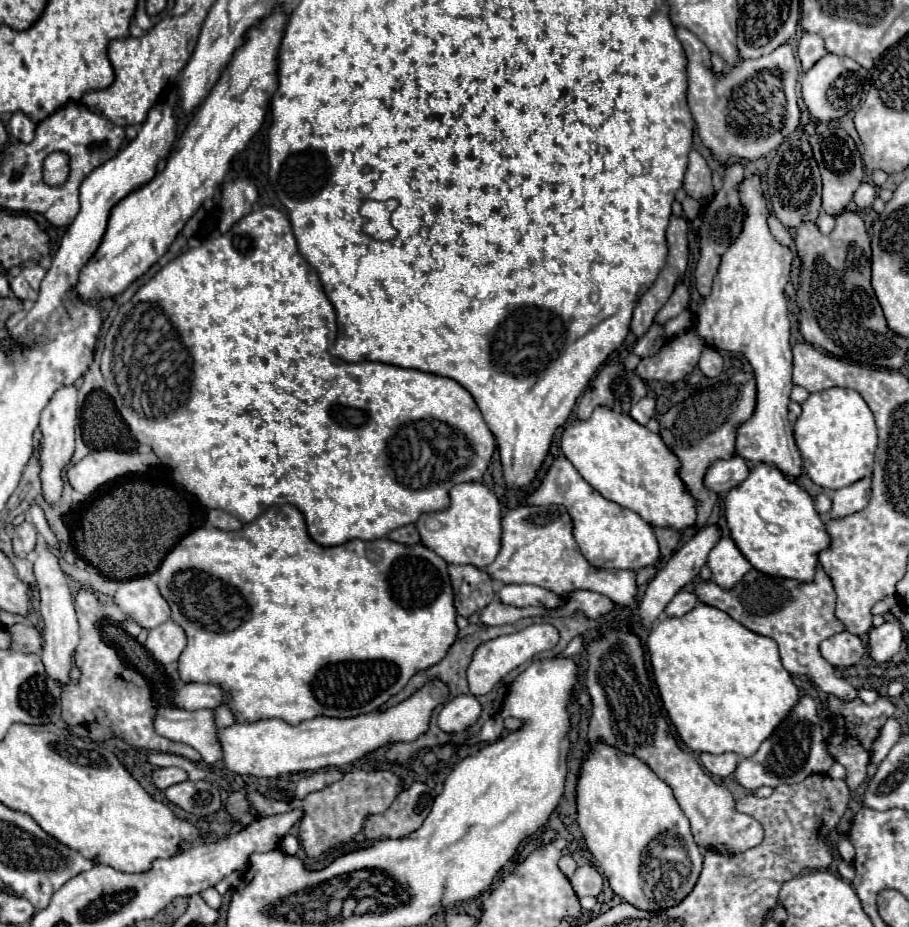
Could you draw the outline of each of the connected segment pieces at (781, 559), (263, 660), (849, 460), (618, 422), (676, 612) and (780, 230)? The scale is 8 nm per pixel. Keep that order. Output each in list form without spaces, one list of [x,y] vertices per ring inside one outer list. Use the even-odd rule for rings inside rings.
[[[760,463],[750,469],[750,475],[728,491],[724,499],[726,525],[730,537],[754,569],[796,581],[812,581],[816,573],[818,553],[830,545],[826,527],[814,509],[812,497],[794,481],[786,479],[782,471]]]
[[[280,505],[266,509],[258,519],[248,525],[242,525],[240,531],[220,531],[216,527],[200,527],[186,535],[162,561],[156,571],[156,585],[160,595],[168,601],[172,611],[172,621],[180,625],[186,633],[188,645],[184,647],[178,659],[178,673],[184,683],[212,683],[220,685],[224,691],[224,703],[234,713],[236,723],[252,723],[260,719],[284,719],[290,725],[296,725],[314,717],[356,717],[362,713],[372,713],[380,705],[384,705],[394,693],[398,693],[406,681],[430,665],[436,665],[446,649],[454,643],[458,635],[456,627],[456,609],[454,609],[454,593],[450,589],[448,565],[434,551],[426,549],[422,543],[418,545],[400,545],[390,539],[376,539],[370,545],[366,541],[354,539],[338,547],[322,547],[314,543],[306,531],[306,523],[302,513],[294,505]],[[368,553],[380,553],[372,559]]]
[[[826,389],[802,403],[794,437],[804,459],[806,475],[822,489],[842,489],[872,475],[876,451],[876,423],[870,407],[854,389]]]
[[[596,407],[588,419],[574,419],[564,427],[560,449],[584,481],[600,495],[632,509],[650,525],[678,525],[678,529],[682,529],[682,513],[694,511],[694,501],[682,493],[682,481],[674,477],[674,473],[678,473],[678,461],[674,461],[670,449],[662,445],[662,437],[638,425],[626,413]]]
[[[678,591],[674,595],[674,599],[668,603],[666,607],[666,615],[670,617],[682,617],[686,615],[690,609],[694,609],[694,605],[698,603],[698,597],[692,593],[692,591]]]
[[[770,217],[770,219],[768,219],[768,225],[770,225],[770,229],[772,229],[772,235],[774,235],[782,245],[786,245],[786,247],[792,245],[792,235],[782,227],[782,223],[780,223],[776,217]]]

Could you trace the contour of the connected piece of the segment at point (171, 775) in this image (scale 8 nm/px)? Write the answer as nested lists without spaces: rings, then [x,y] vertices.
[[[158,767],[152,771],[152,783],[158,787],[158,789],[166,789],[174,783],[180,783],[180,781],[186,781],[188,775],[184,769],[180,767]]]

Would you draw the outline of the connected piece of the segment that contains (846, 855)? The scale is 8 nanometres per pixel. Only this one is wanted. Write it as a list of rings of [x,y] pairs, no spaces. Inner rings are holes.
[[[840,835],[840,839],[838,839],[838,853],[840,853],[840,857],[842,857],[844,861],[852,861],[852,859],[854,859],[854,847],[852,847],[852,843],[848,841],[848,837],[842,837],[842,835]]]

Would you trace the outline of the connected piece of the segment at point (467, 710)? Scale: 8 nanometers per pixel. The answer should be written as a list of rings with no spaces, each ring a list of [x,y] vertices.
[[[458,695],[452,701],[448,701],[444,705],[444,709],[440,711],[440,715],[438,715],[440,729],[450,735],[460,733],[478,719],[480,711],[482,711],[482,707],[474,695]]]

